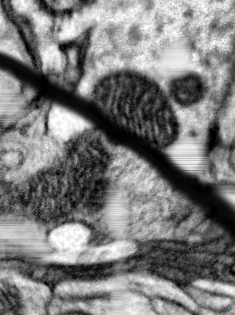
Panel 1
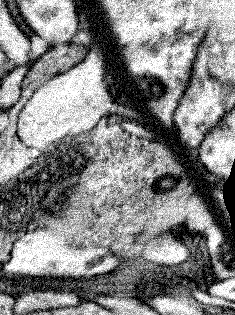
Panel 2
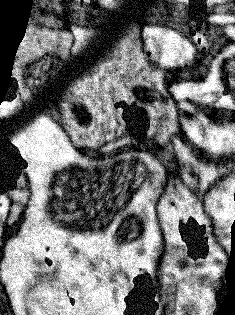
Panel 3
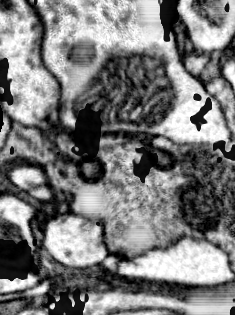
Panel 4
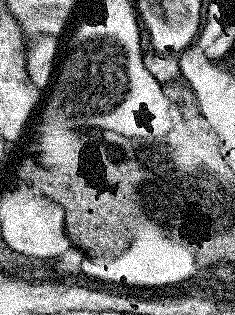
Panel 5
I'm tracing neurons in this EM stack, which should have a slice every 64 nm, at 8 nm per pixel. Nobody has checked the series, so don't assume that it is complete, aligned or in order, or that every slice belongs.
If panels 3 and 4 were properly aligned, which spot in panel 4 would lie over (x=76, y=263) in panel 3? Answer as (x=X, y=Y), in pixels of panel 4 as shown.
(x=117, y=16)

